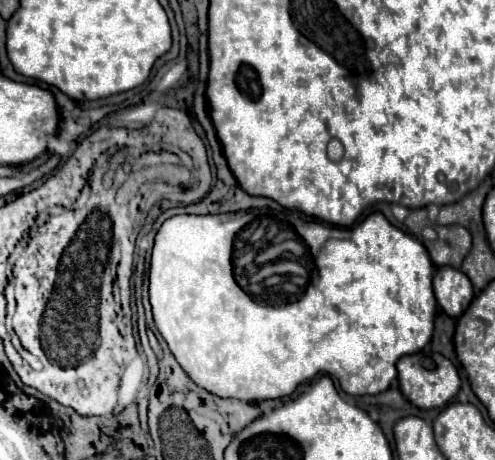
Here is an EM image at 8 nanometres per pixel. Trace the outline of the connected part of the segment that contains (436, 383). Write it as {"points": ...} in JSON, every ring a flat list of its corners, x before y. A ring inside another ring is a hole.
{"points":[[420,351,408,357,402,357,398,361,398,381,400,381,400,391,404,397,414,403,420,409,440,409,448,405,458,389,460,389,460,377,456,367,452,365,450,359,446,359,440,353,430,353,430,351]]}

